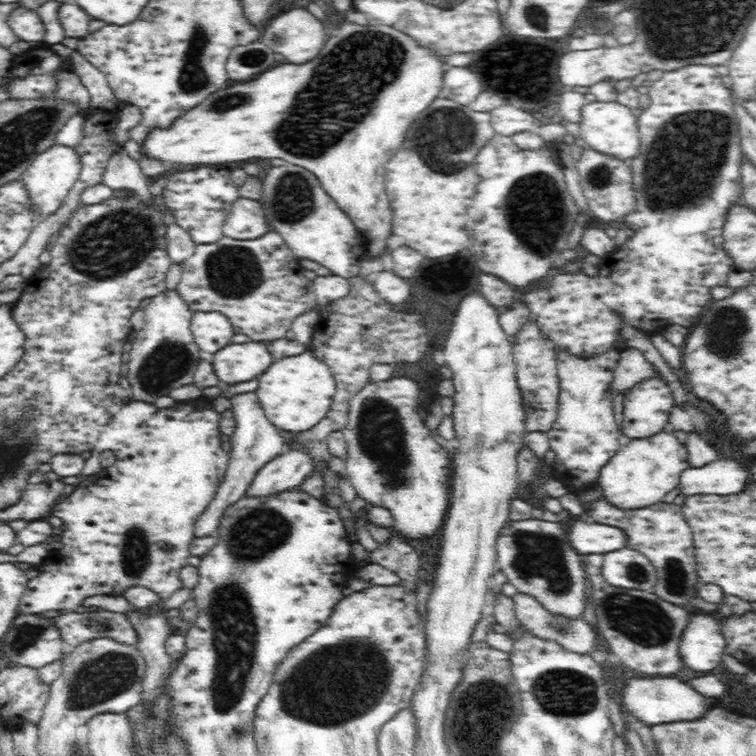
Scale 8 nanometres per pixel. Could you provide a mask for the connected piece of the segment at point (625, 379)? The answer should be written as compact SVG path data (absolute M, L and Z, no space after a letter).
M627 347L612 369L611 394L625 394L652 376L652 364L646 362L639 349Z

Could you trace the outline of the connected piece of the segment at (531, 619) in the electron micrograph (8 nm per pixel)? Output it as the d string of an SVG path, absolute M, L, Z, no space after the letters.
M516 594L515 601L517 618L536 637L554 640L566 651L580 655L594 651L596 638L592 628L584 620L569 620L562 616L553 616L547 612L533 596Z

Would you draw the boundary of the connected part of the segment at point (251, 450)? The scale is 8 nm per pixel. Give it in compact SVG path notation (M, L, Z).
M256 390L236 394L236 396L232 396L231 402L231 411L234 413L237 423L234 434L229 438L232 444L232 451L228 455L229 463L224 472L224 480L218 487L213 501L204 509L192 528L195 538L206 538L217 534L223 512L227 507L246 496L246 490L256 473L267 462L274 460L287 450L285 439L280 435L279 428L276 428L265 415L264 407L260 404Z

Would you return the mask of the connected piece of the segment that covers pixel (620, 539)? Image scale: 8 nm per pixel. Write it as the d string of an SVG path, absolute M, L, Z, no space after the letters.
M573 519L568 527L567 540L583 557L587 554L606 554L628 546L621 527L594 523L590 519Z

